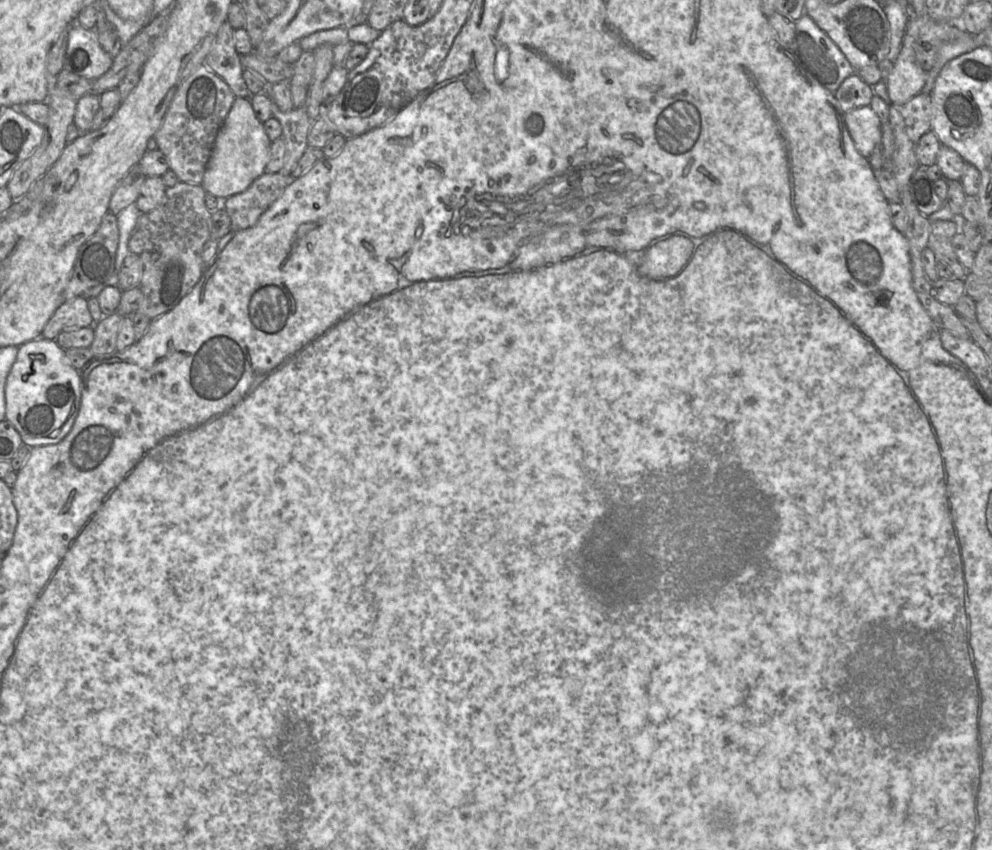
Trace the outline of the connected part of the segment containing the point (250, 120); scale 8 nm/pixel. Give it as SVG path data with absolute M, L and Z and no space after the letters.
M249 98L235 100L217 132L201 186L206 193L222 199L245 191L255 179L265 172L270 158L269 140L263 123L255 116Z

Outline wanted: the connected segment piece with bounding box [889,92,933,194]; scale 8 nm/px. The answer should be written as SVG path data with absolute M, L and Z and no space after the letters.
M921 92L904 103L891 103L889 107L889 122L894 134L892 173L901 194L905 189L909 189L911 176L920 165L916 157L916 151L922 135L931 130L933 102L930 93Z

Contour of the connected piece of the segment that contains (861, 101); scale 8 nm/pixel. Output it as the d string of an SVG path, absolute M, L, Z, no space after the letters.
M856 73L848 76L835 92L837 100L843 112L869 106L874 95L873 87L865 83Z

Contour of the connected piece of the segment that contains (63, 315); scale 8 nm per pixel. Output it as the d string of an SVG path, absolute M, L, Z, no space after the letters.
M80 296L63 301L45 325L42 337L55 340L64 330L92 327L94 320L91 317L87 300Z

